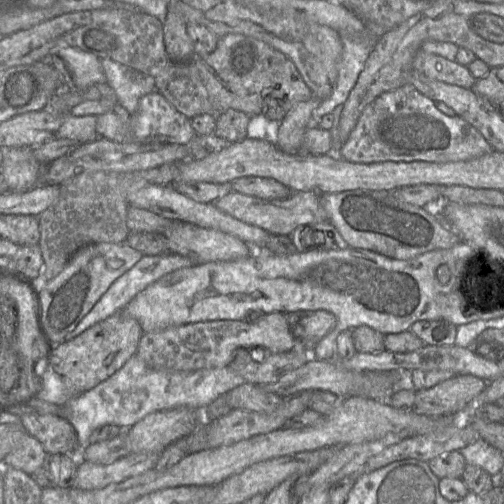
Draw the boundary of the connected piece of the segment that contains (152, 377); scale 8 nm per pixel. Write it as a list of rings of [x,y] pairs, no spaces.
[[[136,354],[106,380],[93,389],[72,397],[62,409],[62,417],[77,433],[80,451],[89,446],[92,432],[104,425],[129,429],[146,415],[177,407],[204,409],[212,401],[244,383],[228,366],[195,371],[156,370]]]

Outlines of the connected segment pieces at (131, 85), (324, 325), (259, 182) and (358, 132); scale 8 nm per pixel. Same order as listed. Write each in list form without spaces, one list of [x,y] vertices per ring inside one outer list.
[[[108,58],[100,59],[106,83],[114,90],[118,104],[130,115],[137,108],[139,100],[146,94],[156,91],[154,78],[136,72]]]
[[[315,310],[315,311],[296,311],[296,312],[289,312],[285,313],[286,319],[288,321],[288,324],[291,327],[292,334],[296,338],[295,346],[292,350],[303,350],[311,353],[312,358],[312,350],[315,347],[315,345],[330,331],[332,331],[336,325],[336,317],[326,311],[326,310]]]
[[[244,176],[234,179],[229,189],[266,200],[284,199],[292,194],[291,189],[271,178]]]
[[[411,84],[401,85],[393,90],[386,91],[376,97],[362,111],[356,126],[351,131],[347,140],[333,151],[339,158],[355,163],[376,162],[458,162],[467,161],[483,156],[493,151],[492,146],[485,138],[458,115],[447,116],[439,111],[435,102],[420,93]]]

